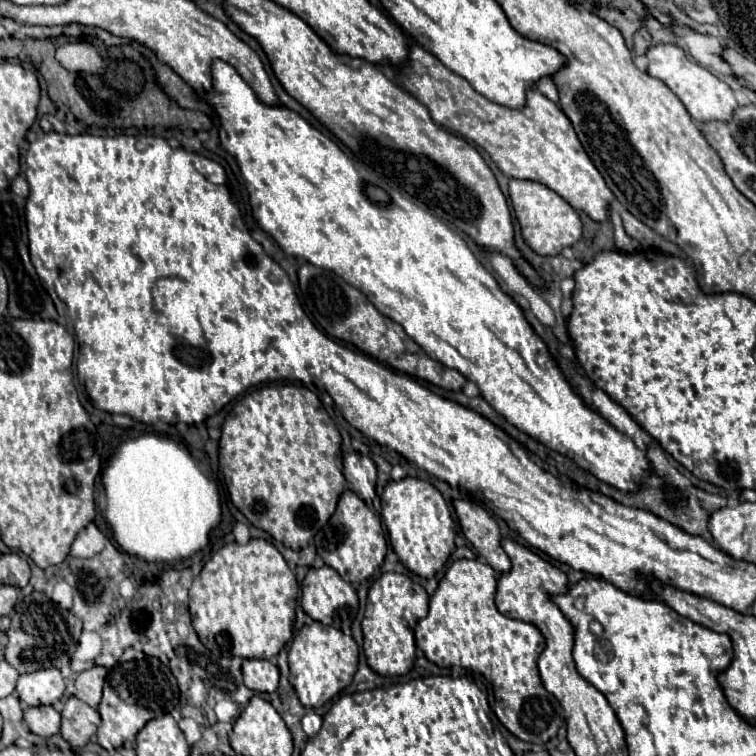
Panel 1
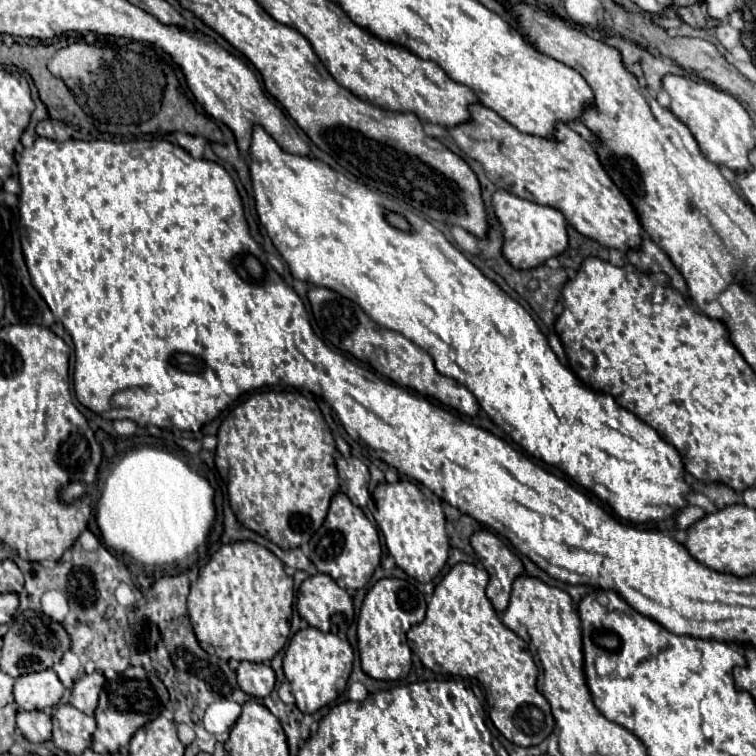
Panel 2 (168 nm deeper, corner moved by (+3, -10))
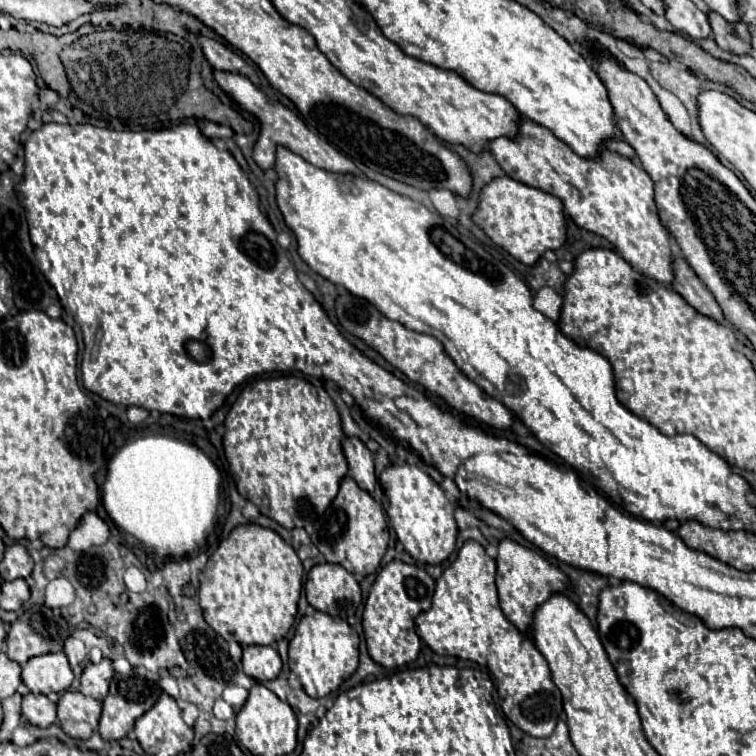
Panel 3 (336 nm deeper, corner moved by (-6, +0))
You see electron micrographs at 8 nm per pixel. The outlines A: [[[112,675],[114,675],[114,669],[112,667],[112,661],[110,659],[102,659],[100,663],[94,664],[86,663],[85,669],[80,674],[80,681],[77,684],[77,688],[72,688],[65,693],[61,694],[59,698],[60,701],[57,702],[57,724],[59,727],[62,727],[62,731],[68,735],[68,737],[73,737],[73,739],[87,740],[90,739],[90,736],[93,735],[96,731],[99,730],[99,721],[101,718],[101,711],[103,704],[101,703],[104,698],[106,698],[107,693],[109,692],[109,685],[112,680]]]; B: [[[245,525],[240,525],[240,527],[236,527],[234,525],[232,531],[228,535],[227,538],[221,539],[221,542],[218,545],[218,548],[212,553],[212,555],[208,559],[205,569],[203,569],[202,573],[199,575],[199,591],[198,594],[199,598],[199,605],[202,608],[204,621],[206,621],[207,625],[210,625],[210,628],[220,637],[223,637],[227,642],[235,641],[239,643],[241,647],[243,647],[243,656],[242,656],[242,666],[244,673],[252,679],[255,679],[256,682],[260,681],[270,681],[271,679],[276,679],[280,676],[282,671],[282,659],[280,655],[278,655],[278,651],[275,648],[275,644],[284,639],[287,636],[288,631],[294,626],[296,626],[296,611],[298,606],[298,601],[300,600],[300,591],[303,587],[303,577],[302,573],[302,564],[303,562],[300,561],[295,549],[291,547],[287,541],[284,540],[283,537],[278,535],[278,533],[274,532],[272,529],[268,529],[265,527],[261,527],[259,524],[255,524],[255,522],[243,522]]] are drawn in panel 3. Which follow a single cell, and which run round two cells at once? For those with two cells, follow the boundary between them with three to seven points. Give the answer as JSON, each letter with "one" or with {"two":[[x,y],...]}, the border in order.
{"A":{"two":[[77,688],[80,692],[96,698],[100,702]]},"B":{"two":[[274,646],[250,644],[243,647]]}}

